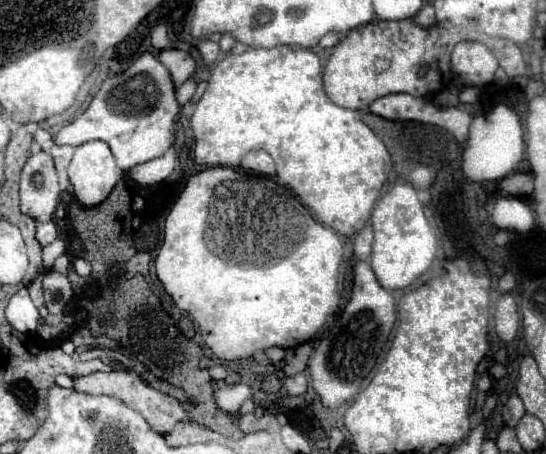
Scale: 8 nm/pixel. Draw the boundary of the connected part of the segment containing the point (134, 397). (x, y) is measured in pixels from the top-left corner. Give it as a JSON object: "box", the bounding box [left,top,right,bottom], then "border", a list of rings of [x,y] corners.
{"box":[74,370,192,436],"border":[[[112,370],[112,372],[94,372],[82,378],[74,380],[74,390],[84,392],[84,394],[106,394],[112,398],[122,400],[126,406],[134,408],[136,412],[140,412],[144,416],[144,420],[150,424],[150,428],[154,428],[154,432],[166,436],[178,422],[192,422],[188,412],[184,410],[182,402],[174,396],[168,396],[156,388],[146,386],[138,374],[134,372],[124,372],[124,370]]]}

